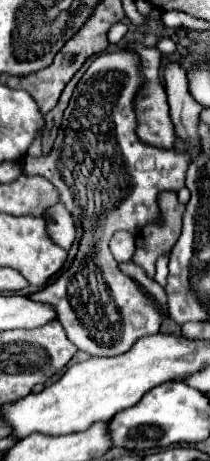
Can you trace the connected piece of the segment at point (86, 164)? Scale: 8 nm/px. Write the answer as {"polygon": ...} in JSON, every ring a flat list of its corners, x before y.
{"polygon":[[128,50,104,52,98,58,94,58,90,68,84,72,84,76,74,88,70,104,64,112,58,138,54,142,54,150,48,156,40,158,28,156,22,160,24,174,42,174,54,184,54,188,60,194,60,204,64,204,66,210,76,220,80,220,84,230,78,242,74,262,50,286,38,290,36,294,30,294,28,298,34,302,54,306,56,320,64,326,70,342,76,344,78,350,88,352,90,356,118,356,130,350,138,342,138,338,158,334,162,314,158,312,154,302,148,300,138,290,134,280,120,270,118,262,114,262,108,250,108,242,112,234,118,230,130,230,132,234,138,234,138,230,142,230,146,224,158,222,160,216,158,194,166,190,178,192,180,188,184,188,186,170,190,164,190,156,184,152,152,148,138,140,134,132,136,116,132,110,134,94,142,84,138,64,140,64,138,56,134,56]]}

